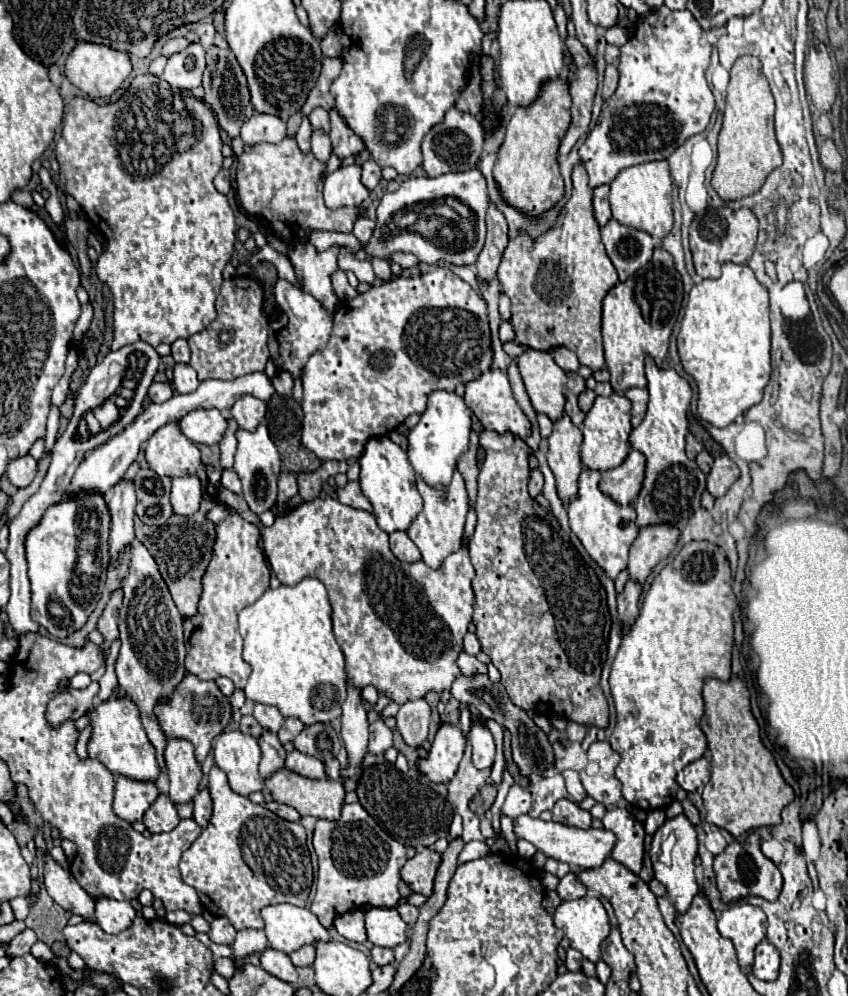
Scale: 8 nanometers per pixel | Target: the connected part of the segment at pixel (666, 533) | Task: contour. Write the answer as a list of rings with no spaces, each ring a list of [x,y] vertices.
[[[653,524],[641,528],[629,550],[629,574],[637,582],[645,582],[653,566],[669,556],[679,538],[677,524]]]

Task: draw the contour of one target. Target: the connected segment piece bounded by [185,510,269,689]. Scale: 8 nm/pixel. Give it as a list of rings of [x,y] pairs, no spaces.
[[[229,512],[229,516],[217,524],[217,540],[213,546],[213,560],[207,566],[207,572],[203,576],[203,596],[199,600],[199,616],[189,618],[185,624],[189,640],[185,642],[187,646],[187,658],[185,658],[185,668],[189,674],[195,674],[199,680],[216,680],[223,676],[231,679],[236,689],[244,689],[251,667],[243,658],[243,638],[237,630],[237,614],[253,604],[265,590],[269,588],[269,568],[265,562],[265,556],[259,548],[259,528],[247,520],[243,520],[237,512]]]

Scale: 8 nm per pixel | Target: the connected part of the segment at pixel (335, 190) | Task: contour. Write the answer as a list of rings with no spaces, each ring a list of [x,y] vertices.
[[[341,166],[325,178],[325,204],[329,208],[341,206],[359,206],[369,196],[371,190],[361,184],[361,166]]]

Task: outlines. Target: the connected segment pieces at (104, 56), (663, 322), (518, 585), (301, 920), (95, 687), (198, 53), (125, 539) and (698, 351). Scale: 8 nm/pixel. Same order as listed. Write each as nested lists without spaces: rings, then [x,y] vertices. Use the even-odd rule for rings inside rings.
[[[77,44],[65,64],[67,80],[75,84],[81,92],[85,92],[89,98],[109,98],[123,86],[131,70],[133,68],[127,52],[115,52],[111,48],[103,48],[101,44]]]
[[[655,248],[653,260],[647,266],[639,268],[625,282],[615,284],[607,292],[607,296],[603,298],[603,346],[605,346],[607,370],[611,372],[611,386],[617,394],[623,394],[623,392],[627,392],[627,388],[633,388],[633,386],[639,386],[639,388],[647,386],[645,372],[643,372],[645,356],[651,356],[659,366],[665,364],[669,336],[675,326],[675,320],[677,320],[677,314],[681,308],[681,300],[683,300],[683,282],[681,282],[679,272],[675,270],[673,256],[665,248]]]
[[[483,430],[479,434],[479,446],[485,448],[487,456],[479,472],[477,526],[469,540],[469,554],[477,572],[473,578],[473,614],[481,650],[489,654],[493,666],[501,672],[501,684],[511,702],[521,710],[533,710],[547,718],[563,716],[577,724],[605,728],[609,722],[609,706],[599,678],[611,632],[607,590],[597,572],[573,548],[569,534],[563,532],[553,514],[529,496],[527,482],[531,470],[527,464],[527,444],[515,440],[515,436],[499,436]]]
[[[275,904],[263,908],[261,916],[265,920],[269,946],[285,954],[293,954],[305,944],[313,946],[319,940],[331,940],[329,930],[307,908],[293,904]]]
[[[91,682],[85,690],[75,690],[75,688],[65,688],[57,692],[49,704],[47,704],[47,722],[51,728],[59,728],[67,720],[77,720],[91,708],[93,698],[99,692],[99,684]]]
[[[189,44],[183,52],[177,52],[167,58],[163,80],[167,80],[173,88],[193,90],[201,86],[203,70],[205,70],[205,48],[201,44]]]
[[[121,480],[111,488],[107,498],[107,508],[111,514],[111,536],[109,536],[109,552],[111,560],[117,562],[119,552],[133,542],[133,516],[135,516],[135,482],[133,480]]]
[[[723,264],[723,274],[717,280],[701,280],[693,286],[689,294],[689,304],[681,322],[677,336],[677,348],[681,364],[689,376],[695,378],[699,388],[697,410],[699,416],[719,428],[731,424],[739,414],[759,404],[763,398],[763,388],[771,376],[771,326],[769,292],[755,278],[747,264]]]

